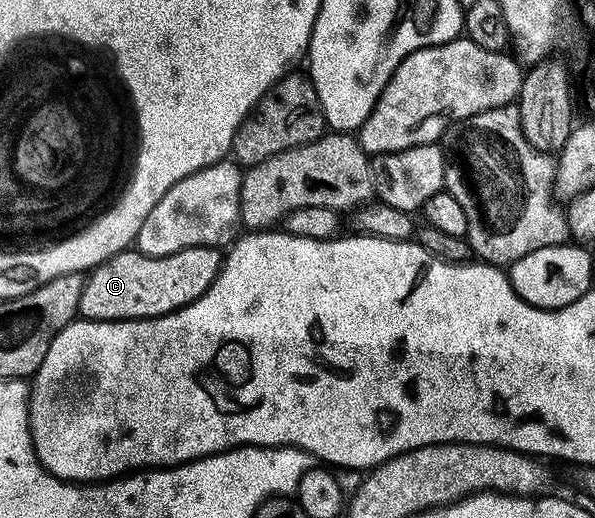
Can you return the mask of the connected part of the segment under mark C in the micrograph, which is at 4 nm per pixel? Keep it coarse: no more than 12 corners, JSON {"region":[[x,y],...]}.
{"region":[[216,246],[147,256],[136,248],[88,271],[78,315],[159,318],[201,298]]}

